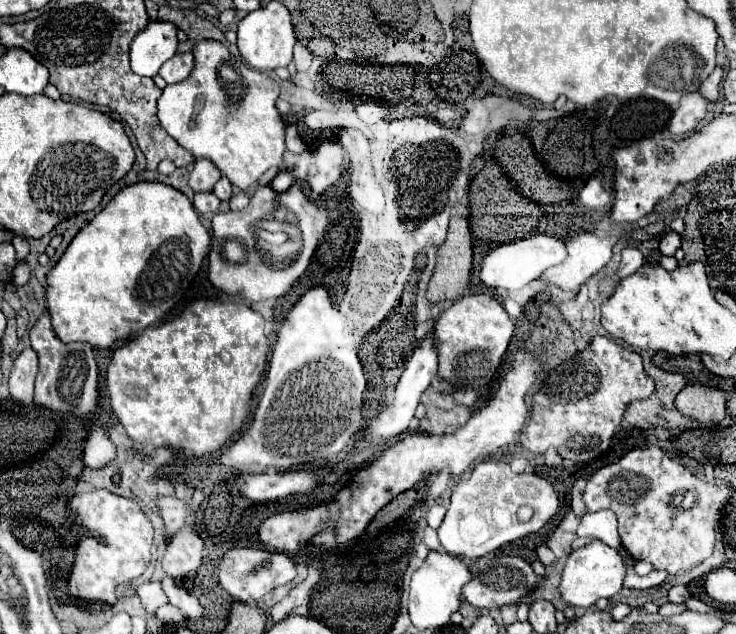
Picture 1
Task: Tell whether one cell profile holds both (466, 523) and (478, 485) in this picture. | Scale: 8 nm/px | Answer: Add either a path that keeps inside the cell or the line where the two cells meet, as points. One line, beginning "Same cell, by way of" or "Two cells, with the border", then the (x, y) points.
Same cell, by way of (477, 516)

